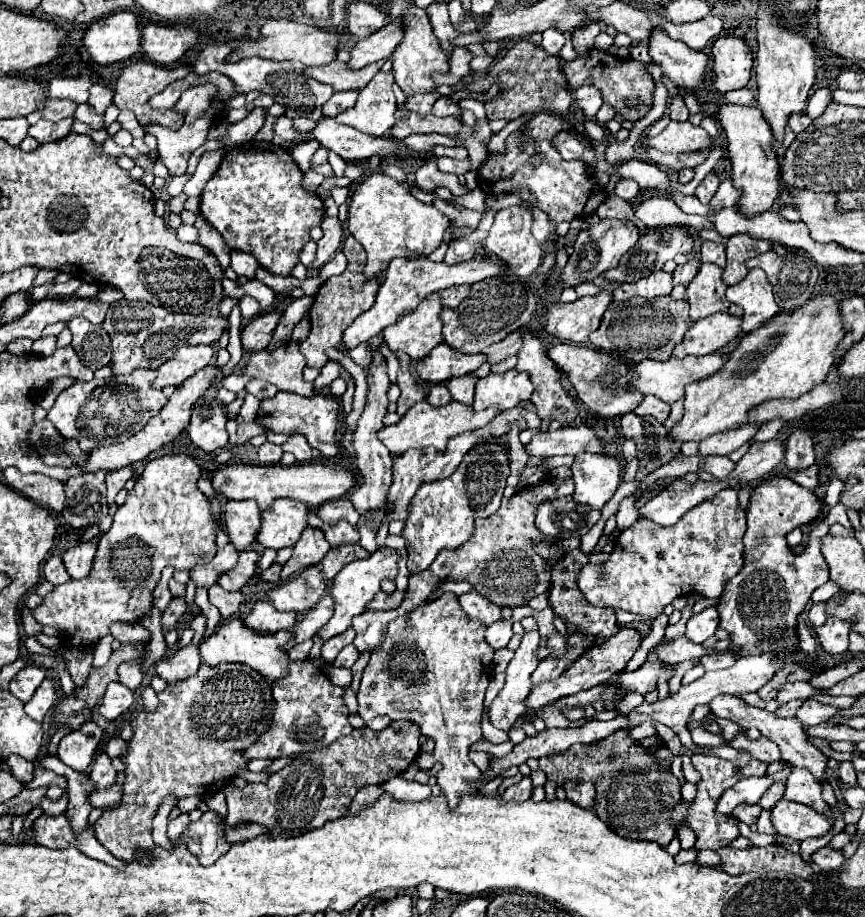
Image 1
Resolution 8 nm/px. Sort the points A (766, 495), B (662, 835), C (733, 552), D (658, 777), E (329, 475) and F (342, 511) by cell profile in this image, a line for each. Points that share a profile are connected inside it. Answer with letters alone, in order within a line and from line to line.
A
B D
C
E
F

